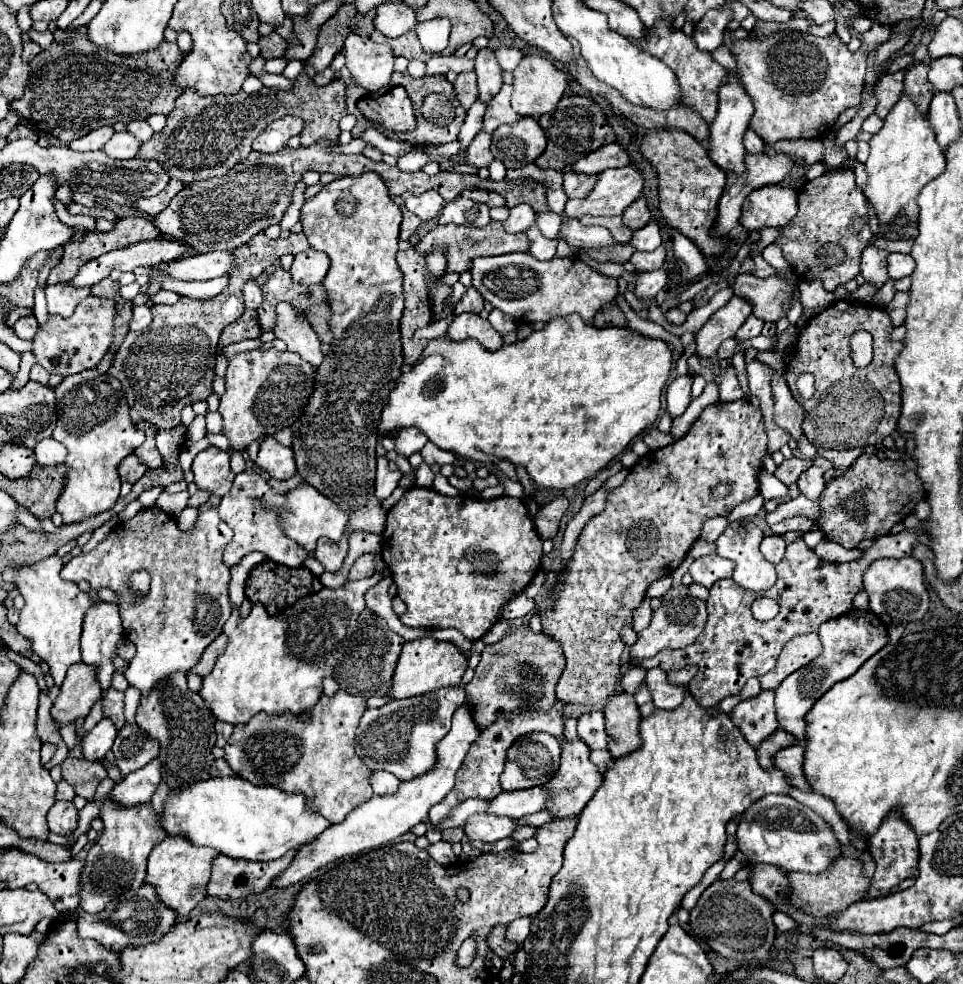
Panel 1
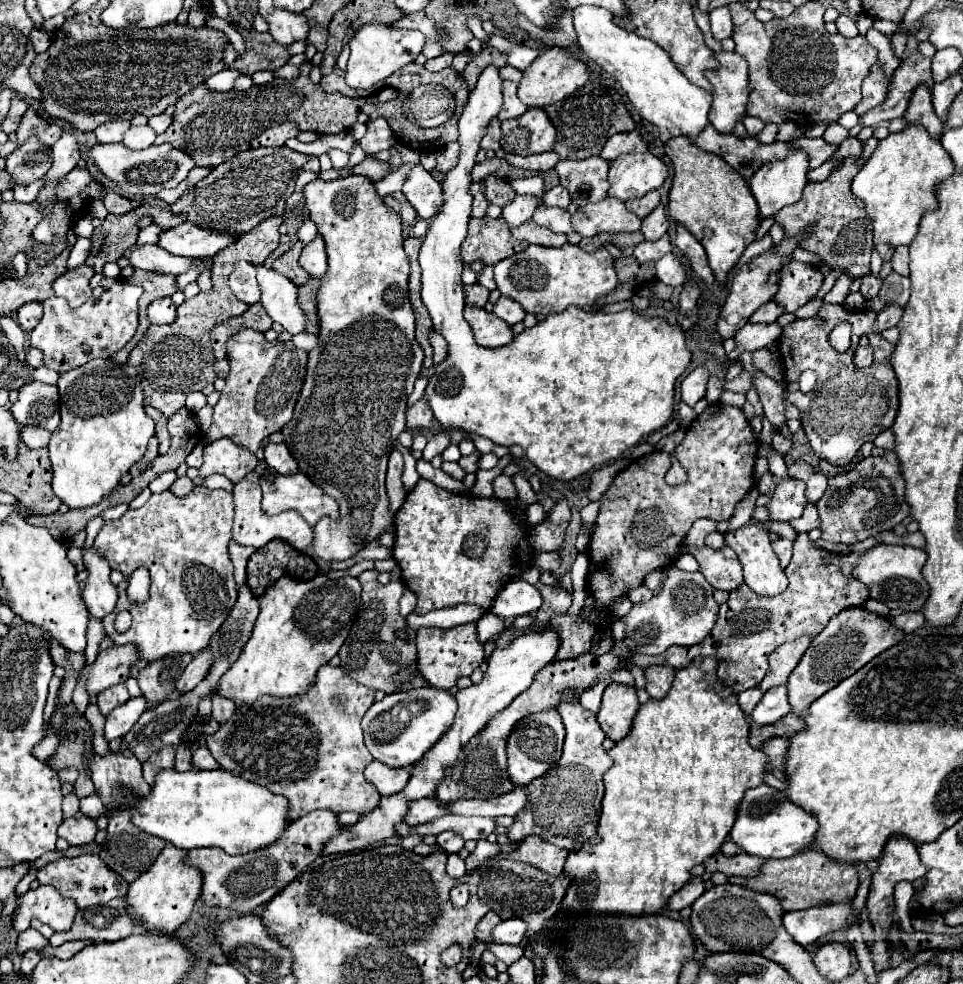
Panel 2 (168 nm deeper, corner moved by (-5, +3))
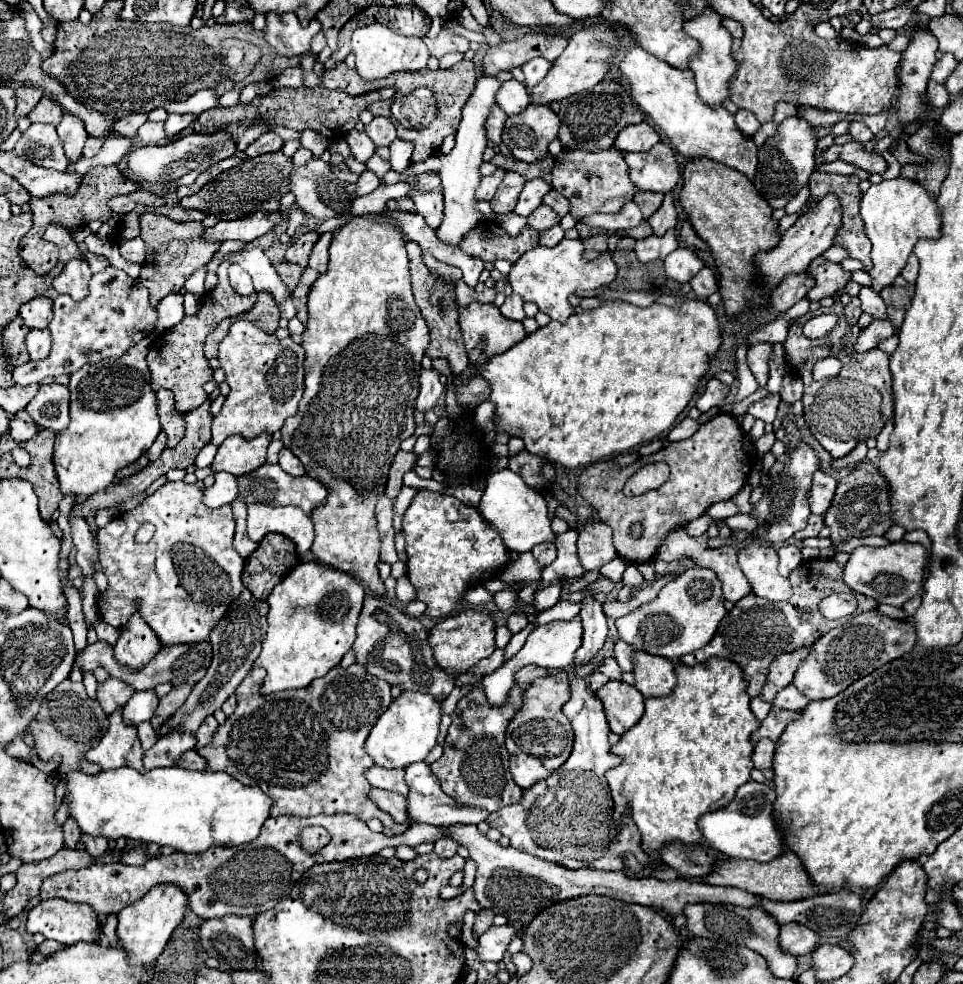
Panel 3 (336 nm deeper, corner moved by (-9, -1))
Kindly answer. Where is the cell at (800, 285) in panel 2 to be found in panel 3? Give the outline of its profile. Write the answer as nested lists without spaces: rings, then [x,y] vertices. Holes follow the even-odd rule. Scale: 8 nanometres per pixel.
[[[824,257],[814,259],[812,265],[808,267],[808,273],[816,279],[814,289],[810,289],[808,295],[806,295],[810,301],[820,301],[824,297],[836,295],[852,279],[852,273],[844,271],[840,263],[832,263]]]

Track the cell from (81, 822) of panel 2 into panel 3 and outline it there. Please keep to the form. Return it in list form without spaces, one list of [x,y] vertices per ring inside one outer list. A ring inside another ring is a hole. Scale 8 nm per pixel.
[[[82,835],[82,843],[86,845],[86,851],[92,857],[100,857],[102,853],[108,851],[108,841],[104,837],[92,837],[92,835]]]

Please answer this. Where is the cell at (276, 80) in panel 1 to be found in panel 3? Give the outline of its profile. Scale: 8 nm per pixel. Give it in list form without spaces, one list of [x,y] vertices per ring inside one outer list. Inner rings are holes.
[[[198,91],[194,95],[190,95],[186,101],[168,101],[166,105],[162,105],[168,113],[202,113],[210,107],[218,105],[218,97],[214,95],[214,91]]]

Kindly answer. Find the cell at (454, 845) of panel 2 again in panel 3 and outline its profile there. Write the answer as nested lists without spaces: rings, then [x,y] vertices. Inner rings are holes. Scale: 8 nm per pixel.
[[[444,837],[444,839],[438,839],[436,843],[434,843],[434,853],[438,855],[438,857],[452,857],[454,853],[456,853],[456,849],[458,849],[458,843],[456,841],[452,841],[452,839],[448,839],[448,837]]]

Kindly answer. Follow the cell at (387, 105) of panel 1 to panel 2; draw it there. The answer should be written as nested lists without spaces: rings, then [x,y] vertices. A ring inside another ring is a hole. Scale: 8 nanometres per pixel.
[[[304,63],[296,79],[274,79],[268,85],[254,85],[248,91],[220,93],[210,91],[206,83],[196,85],[190,93],[180,97],[180,101],[176,103],[172,125],[156,137],[156,143],[168,141],[176,149],[190,153],[190,157],[194,157],[196,161],[196,167],[216,167],[232,159],[234,155],[248,151],[250,141],[270,125],[296,121],[300,131],[314,131],[318,135],[338,135],[342,131],[350,131],[358,117],[358,111],[367,102],[392,101],[392,87],[384,87],[367,98],[350,98],[340,93],[326,93],[320,85],[310,81],[310,67],[310,63]]]

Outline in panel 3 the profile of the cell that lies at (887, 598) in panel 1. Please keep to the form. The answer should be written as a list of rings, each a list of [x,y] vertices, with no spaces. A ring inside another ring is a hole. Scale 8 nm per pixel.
[[[896,541],[886,547],[858,547],[850,553],[850,559],[844,567],[844,583],[866,597],[872,597],[878,603],[888,603],[902,607],[908,599],[918,595],[922,589],[922,575],[926,567],[928,553],[922,545]]]

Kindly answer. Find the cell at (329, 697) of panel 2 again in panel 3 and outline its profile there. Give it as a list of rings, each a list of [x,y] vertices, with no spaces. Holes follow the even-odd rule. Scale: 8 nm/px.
[[[352,663],[350,667],[332,667],[324,677],[314,679],[308,687],[298,691],[280,691],[272,695],[262,695],[258,689],[262,681],[256,681],[256,675],[264,675],[262,667],[254,667],[240,687],[236,689],[238,707],[236,711],[220,725],[212,737],[212,741],[196,749],[200,757],[206,759],[206,771],[226,771],[230,777],[238,779],[244,785],[258,785],[270,799],[270,815],[294,815],[294,817],[310,817],[310,815],[334,815],[334,813],[352,813],[362,821],[377,818],[384,827],[394,829],[396,835],[406,833],[410,825],[398,825],[388,813],[382,813],[366,795],[370,791],[370,783],[364,777],[364,771],[374,765],[372,757],[364,751],[364,741],[378,721],[378,717],[392,703],[390,685],[378,677],[370,677],[364,665]]]

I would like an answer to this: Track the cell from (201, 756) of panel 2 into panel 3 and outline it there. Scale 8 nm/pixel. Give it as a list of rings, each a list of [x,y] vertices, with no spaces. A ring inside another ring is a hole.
[[[192,749],[192,751],[186,751],[186,753],[178,759],[178,767],[182,767],[182,769],[192,769],[192,771],[204,771],[206,759],[202,759],[202,757]]]

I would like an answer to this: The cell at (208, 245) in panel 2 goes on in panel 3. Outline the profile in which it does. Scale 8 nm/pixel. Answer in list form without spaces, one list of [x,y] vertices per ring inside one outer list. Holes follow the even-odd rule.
[[[250,213],[250,217],[242,217],[242,221],[220,221],[218,225],[206,229],[204,237],[206,241],[228,241],[228,239],[240,239],[240,241],[254,241],[280,225],[284,221],[282,213]]]

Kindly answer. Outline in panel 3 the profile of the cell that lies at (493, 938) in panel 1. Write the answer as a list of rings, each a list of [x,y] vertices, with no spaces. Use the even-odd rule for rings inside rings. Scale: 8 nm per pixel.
[[[480,909],[476,913],[476,923],[472,927],[472,935],[474,937],[480,937],[492,925],[492,917],[494,917],[494,911],[492,909]]]

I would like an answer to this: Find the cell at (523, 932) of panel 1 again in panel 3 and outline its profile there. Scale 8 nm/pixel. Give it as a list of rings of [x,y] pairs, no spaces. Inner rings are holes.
[[[512,925],[490,927],[486,933],[482,933],[482,937],[478,937],[478,949],[476,949],[478,959],[498,963],[502,959],[502,955],[506,953],[508,943],[514,935],[516,935],[516,931],[512,929]]]

